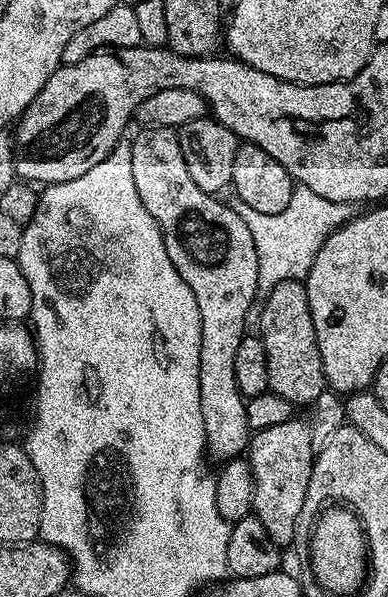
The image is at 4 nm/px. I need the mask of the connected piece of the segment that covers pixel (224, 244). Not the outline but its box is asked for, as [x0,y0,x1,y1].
[130,127,261,463]

